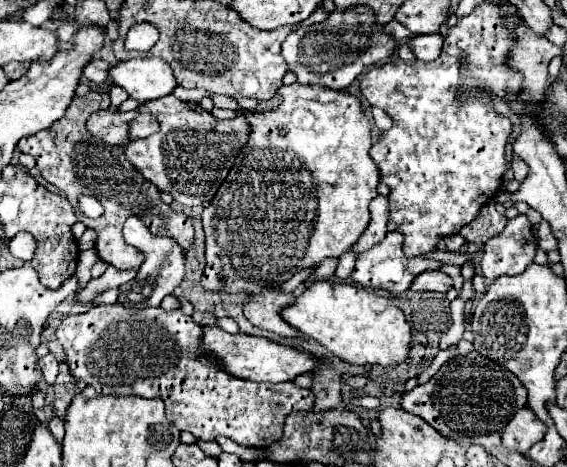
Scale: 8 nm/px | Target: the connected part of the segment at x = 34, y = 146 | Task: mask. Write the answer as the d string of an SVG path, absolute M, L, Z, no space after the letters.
M90 91L84 97L74 97L66 115L62 119L58 119L52 127L44 129L32 137L22 139L20 151L34 155L40 175L48 183L52 183L58 191L66 193L72 207L78 209L80 193L96 197L102 203L104 213L98 219L88 219L78 211L78 221L82 221L86 227L96 231L98 237L96 237L94 249L96 249L98 257L102 261L106 261L108 265L118 267L118 269L132 269L132 267L140 267L140 263L144 261L144 255L136 247L128 245L122 237L122 225L132 215L140 217L152 233L168 235L168 237L176 239L180 243L180 247L184 247L184 251L188 251L194 243L192 221L184 213L174 211L170 205L166 205L162 201L160 191L152 183L148 183L140 175L140 171L134 171L134 167L128 163L128 159L124 159L122 147L108 147L106 143L100 143L100 139L96 139L94 135L88 135L88 129L86 129L88 117L94 111L108 109L108 107L110 107L108 93Z

